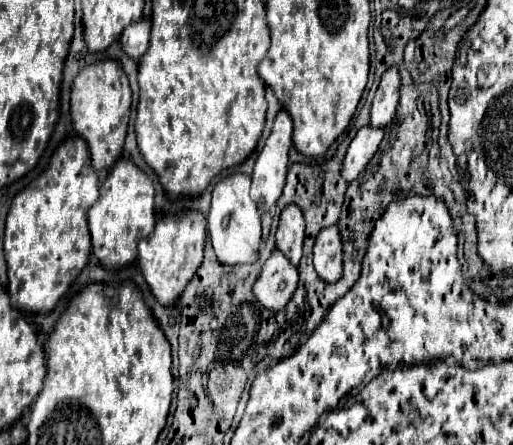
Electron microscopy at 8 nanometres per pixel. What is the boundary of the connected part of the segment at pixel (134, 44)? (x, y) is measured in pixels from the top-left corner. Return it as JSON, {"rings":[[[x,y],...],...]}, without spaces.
{"rings":[[[143,20],[143,22],[127,26],[127,30],[121,34],[119,42],[123,46],[123,52],[129,58],[139,60],[145,54],[147,46],[149,46],[149,30],[151,30],[151,22]]]}

